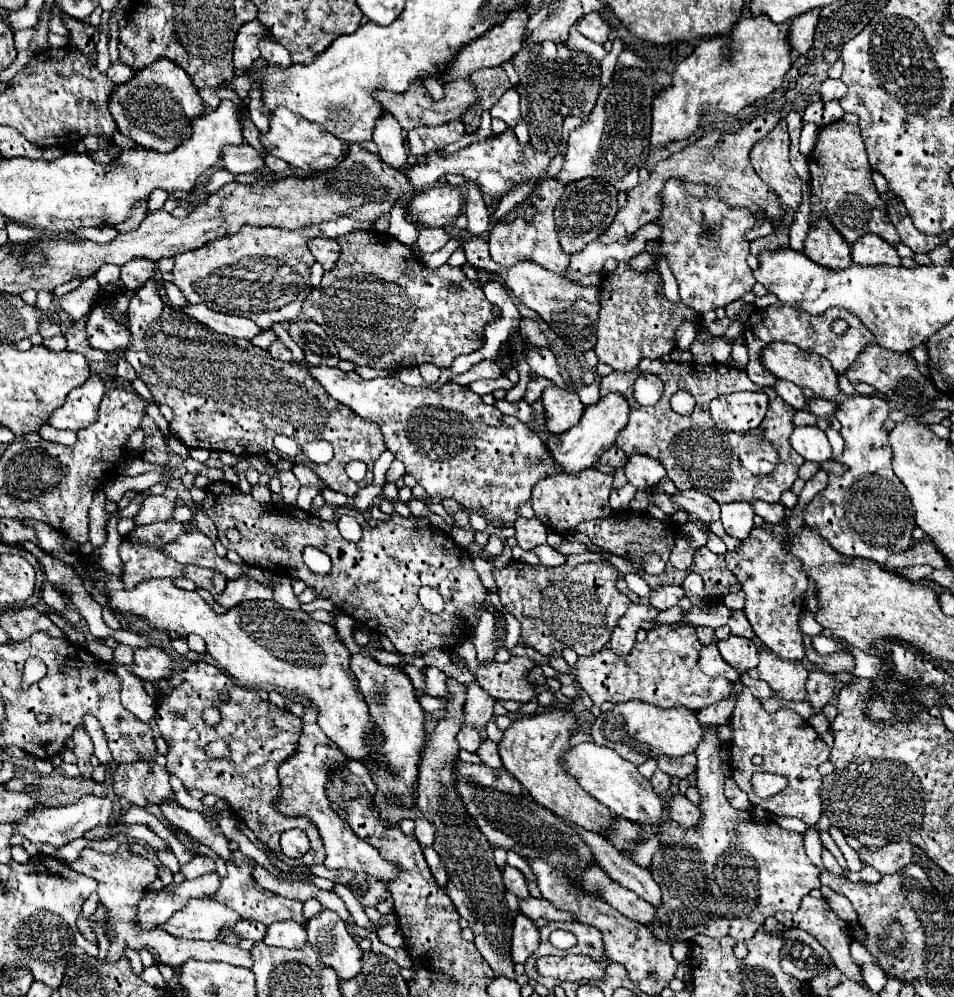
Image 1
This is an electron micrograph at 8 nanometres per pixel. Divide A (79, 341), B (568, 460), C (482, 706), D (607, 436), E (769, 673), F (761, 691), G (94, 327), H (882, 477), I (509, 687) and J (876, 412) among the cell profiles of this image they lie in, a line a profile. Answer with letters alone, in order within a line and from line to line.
A
B D
C
E
F
G
H J
I

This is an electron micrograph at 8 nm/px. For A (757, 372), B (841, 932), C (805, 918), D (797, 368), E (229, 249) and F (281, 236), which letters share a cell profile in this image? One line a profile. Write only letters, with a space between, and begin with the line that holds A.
A
B C
D
E F

